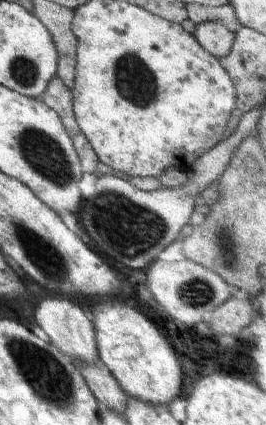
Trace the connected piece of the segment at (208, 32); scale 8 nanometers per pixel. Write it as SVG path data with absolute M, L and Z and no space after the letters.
M218 21L198 24L193 35L196 37L196 41L216 58L230 53L232 45L234 45L234 33L230 29L226 29L224 23L218 23Z

